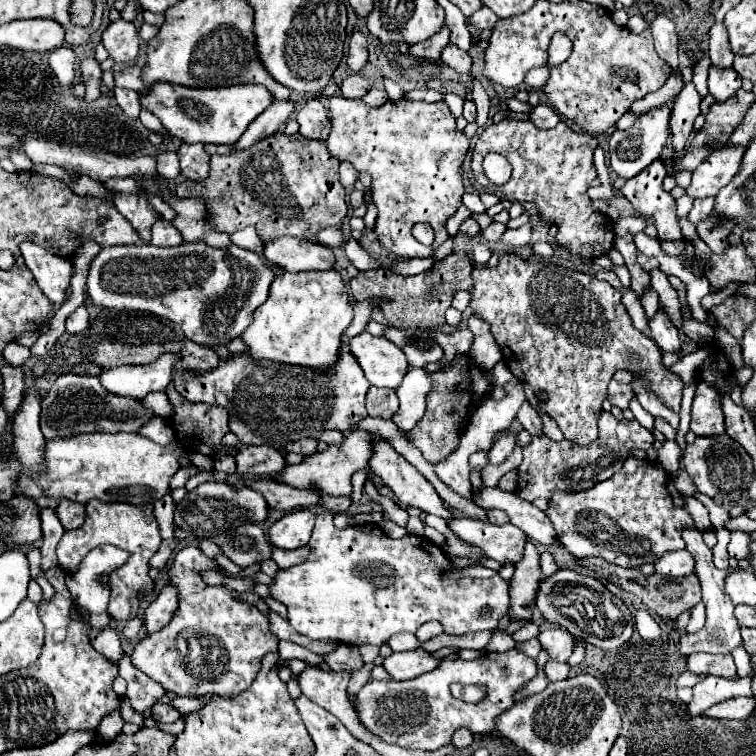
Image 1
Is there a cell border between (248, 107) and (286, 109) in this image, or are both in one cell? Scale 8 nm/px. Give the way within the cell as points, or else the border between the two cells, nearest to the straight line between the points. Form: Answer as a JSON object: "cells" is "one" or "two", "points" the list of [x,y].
{"cells":"two","points":[[242,134],[246,133],[246,130],[256,121],[256,118],[258,118],[258,116],[260,116],[262,112],[265,112],[275,102],[275,99]]}

